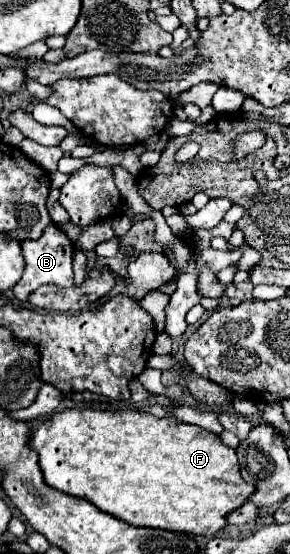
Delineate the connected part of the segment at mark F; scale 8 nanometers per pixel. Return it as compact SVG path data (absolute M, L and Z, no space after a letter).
M69 408L63 412L57 412L53 420L43 422L31 438L31 448L37 450L39 454L39 464L41 470L45 474L45 482L55 488L61 490L65 494L83 498L87 502L91 502L93 506L97 506L101 512L115 516L117 520L123 520L131 526L141 526L141 528L159 528L159 530L171 530L171 532L185 532L189 536L215 536L219 530L223 530L227 526L227 514L235 512L239 506L243 506L243 502L253 494L253 484L245 482L239 476L239 462L235 456L235 450L225 446L221 442L221 438L217 434L211 434L199 426L191 426L191 424L181 424L175 416L167 416L167 418L155 418L151 414L145 412L137 412L137 410L119 410L119 412L109 412L109 410L93 410L93 408Z

